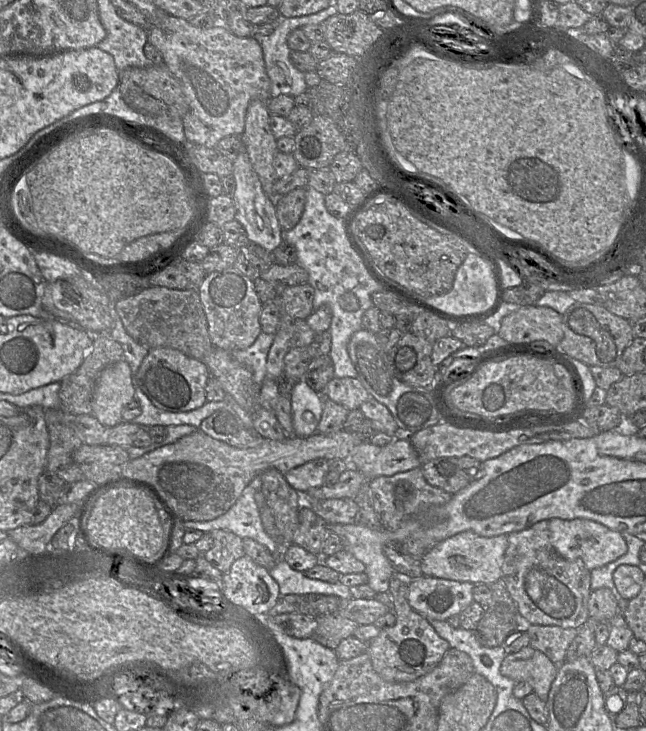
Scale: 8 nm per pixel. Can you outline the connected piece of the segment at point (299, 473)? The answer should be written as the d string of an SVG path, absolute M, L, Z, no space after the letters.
M321 458L289 470L284 478L292 488L305 496L308 490L323 485L323 478L328 471L328 460Z

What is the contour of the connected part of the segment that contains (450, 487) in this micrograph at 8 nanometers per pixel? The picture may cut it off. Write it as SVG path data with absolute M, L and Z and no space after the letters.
M440 457L421 464L428 484L453 495L465 488L470 480L457 464L456 457Z

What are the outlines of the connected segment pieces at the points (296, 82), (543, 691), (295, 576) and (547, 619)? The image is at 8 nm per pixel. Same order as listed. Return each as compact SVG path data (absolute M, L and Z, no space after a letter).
M331 3L329 7L315 14L291 18L282 17L278 20L277 28L269 36L261 40L260 45L263 51L265 69L271 82L271 97L277 97L279 95L296 97L306 92L308 88L305 81L305 74L298 70L291 62L291 49L287 43L288 35L293 30L302 28L305 25L321 24L336 14L338 14L336 4Z
M529 645L518 652L507 654L500 671L503 676L516 682L528 682L533 692L547 702L551 685L558 672L558 665Z
M282 558L269 570L269 574L277 582L280 596L313 593L335 595L343 601L352 599L349 587L344 584L309 579L304 573L293 570Z
M540 520L526 529L508 534L501 580L517 606L522 623L579 628L589 618L588 599L592 591L590 570L579 561L562 557L555 550L550 540L548 525L548 520Z

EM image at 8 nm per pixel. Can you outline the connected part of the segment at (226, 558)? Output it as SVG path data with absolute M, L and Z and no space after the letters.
M213 530L214 544L204 554L205 559L222 574L227 573L233 562L245 555L242 539L232 532Z

